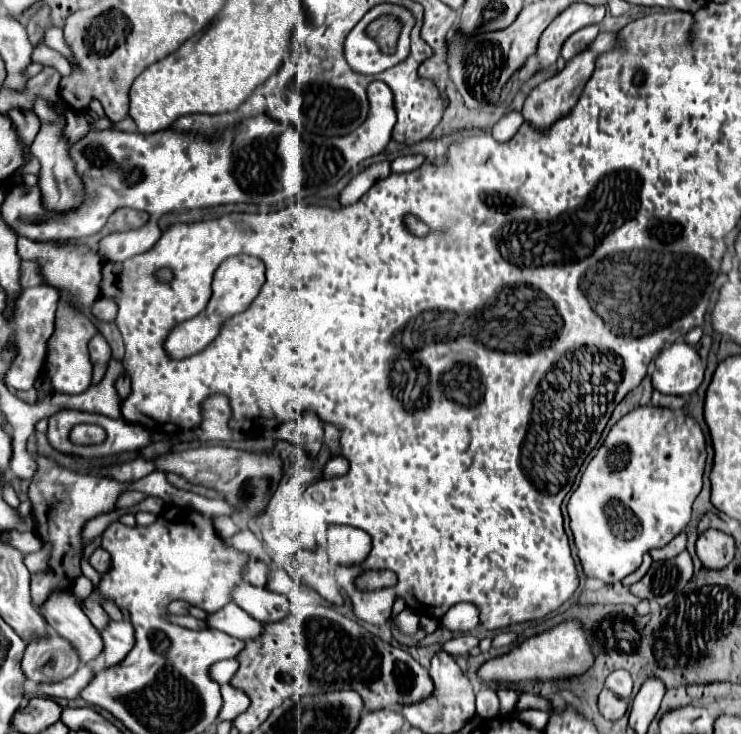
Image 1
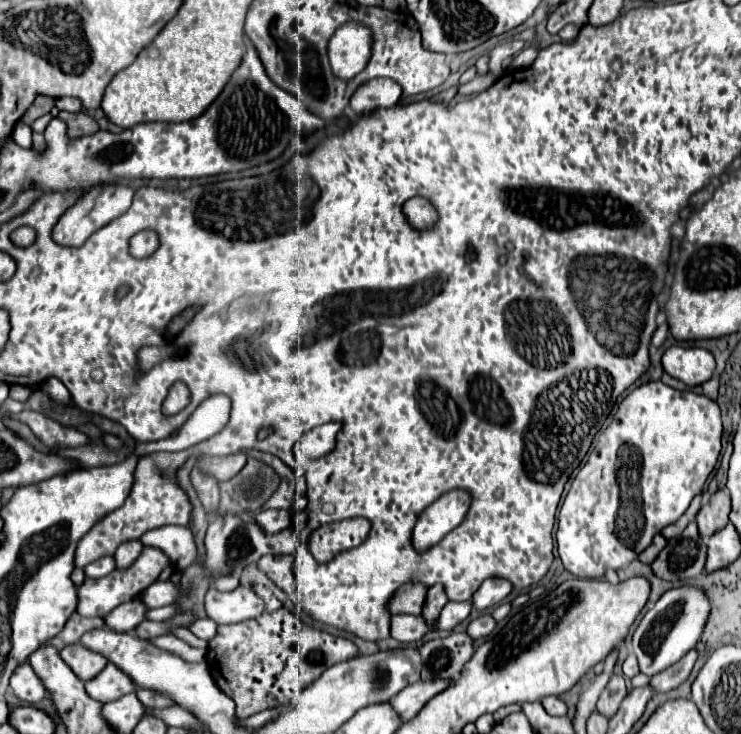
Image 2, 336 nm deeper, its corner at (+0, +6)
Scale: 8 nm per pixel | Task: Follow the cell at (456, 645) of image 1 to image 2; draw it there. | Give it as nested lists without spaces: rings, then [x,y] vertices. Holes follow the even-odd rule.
[[[484,614],[484,616],[480,616],[468,624],[468,636],[478,640],[482,636],[488,636],[494,630],[494,626],[496,626],[494,618],[490,614]]]

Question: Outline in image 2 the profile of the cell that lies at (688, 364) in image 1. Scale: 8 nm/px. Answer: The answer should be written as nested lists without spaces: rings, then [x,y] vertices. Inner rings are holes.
[[[672,346],[662,356],[664,372],[672,378],[682,380],[688,386],[698,386],[710,380],[716,364],[714,356],[704,348],[682,348]]]

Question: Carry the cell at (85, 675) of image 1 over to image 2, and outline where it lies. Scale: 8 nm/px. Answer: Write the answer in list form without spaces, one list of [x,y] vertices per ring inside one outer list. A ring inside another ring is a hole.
[[[106,664],[106,668],[92,680],[86,680],[84,686],[88,696],[100,702],[112,702],[134,692],[134,682],[122,670],[114,668],[114,664]]]

